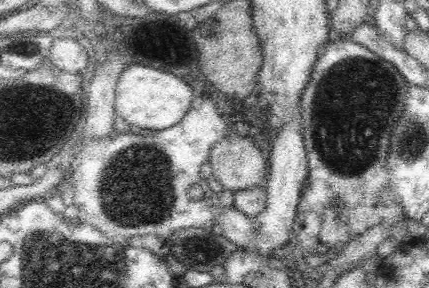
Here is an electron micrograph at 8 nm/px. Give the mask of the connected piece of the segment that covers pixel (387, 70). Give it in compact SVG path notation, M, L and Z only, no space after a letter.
M331 38L325 53L315 62L309 86L301 96L301 134L308 156L308 174L301 190L297 215L315 212L321 216L318 240L329 248L339 250L371 226L383 221L396 224L396 220L404 216L402 206L388 190L387 152L391 141L389 136L405 108L409 86L410 82L395 65L350 38Z

